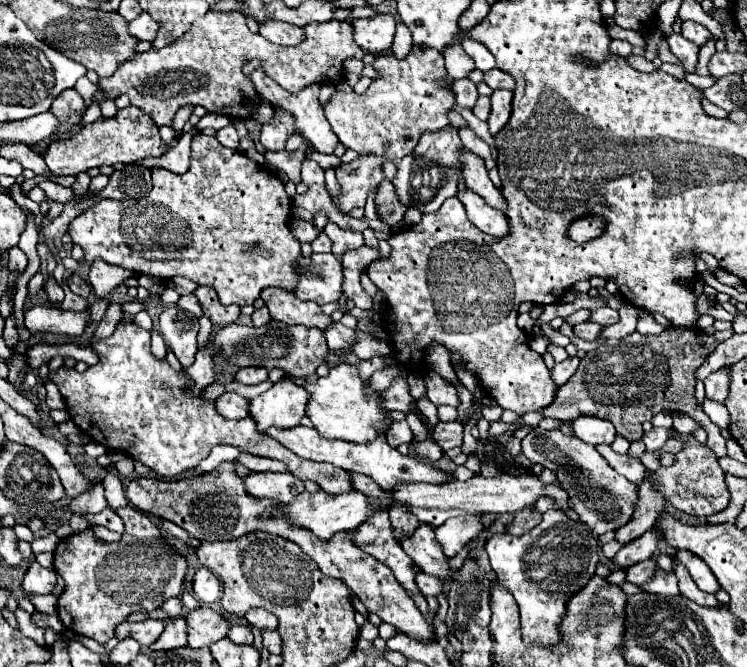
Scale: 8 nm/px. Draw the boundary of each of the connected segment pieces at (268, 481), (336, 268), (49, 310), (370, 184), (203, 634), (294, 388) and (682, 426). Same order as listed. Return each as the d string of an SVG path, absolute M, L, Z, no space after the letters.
M248 473L242 481L244 489L254 499L276 499L288 503L294 495L304 491L302 481L292 473Z
M312 253L310 259L300 257L296 261L296 271L300 275L300 283L294 289L298 299L314 301L318 305L340 299L342 295L342 265L332 255Z
M34 305L24 315L24 325L32 333L52 331L80 337L90 323L92 323L90 307L82 311L62 311L48 305Z
M366 153L358 155L350 163L342 163L336 169L336 179L342 187L340 197L336 199L336 207L342 213L348 213L354 207L364 207L368 193L376 195L380 183L384 181L382 165L388 161L384 155Z
M206 605L188 611L186 619L188 619L188 645L194 649L208 647L210 643L226 637L234 625L230 617L224 617L222 613Z
M284 375L268 391L250 401L250 413L258 431L264 433L270 425L280 429L292 429L300 425L306 405L308 391L302 385L296 385L290 375Z
M674 415L674 425L672 427L674 427L674 431L678 431L682 435L688 435L688 433L692 433L692 429L696 429L696 423L686 415Z

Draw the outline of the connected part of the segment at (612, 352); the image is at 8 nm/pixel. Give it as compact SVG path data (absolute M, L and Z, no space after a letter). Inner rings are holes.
M668 327L664 329L660 335L640 335L640 333L632 333L628 337L616 339L612 343L612 339L606 341L606 345L598 347L596 351L590 351L582 361L578 371L558 389L552 405L548 405L542 413L544 417L554 417L560 421L574 421L580 415L594 415L600 419L608 419L614 423L616 433L622 435L626 441L640 441L642 439L642 423L650 421L654 415L658 413L686 413L690 415L694 421L698 421L704 431L708 433L708 447L718 455L724 457L726 455L726 439L720 435L720 429L708 419L708 415L702 411L702 407L698 407L696 397L694 397L694 371L704 363L704 359L708 357L708 353L712 353L716 349L718 341L712 339L710 335L706 335L700 329L688 329L688 327Z

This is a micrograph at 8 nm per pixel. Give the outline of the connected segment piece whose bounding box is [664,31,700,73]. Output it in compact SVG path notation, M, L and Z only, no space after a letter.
M670 31L670 33L664 33L664 41L668 43L670 51L678 57L678 59L686 59L686 73L694 73L696 69L696 61L698 61L698 51L700 47L690 43L688 39L684 39L682 35Z

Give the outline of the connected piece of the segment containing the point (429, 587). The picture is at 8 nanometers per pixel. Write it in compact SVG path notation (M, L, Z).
M420 573L420 575L416 575L416 583L418 583L420 591L422 591L426 597L428 597L428 595L442 595L442 593L446 591L444 583L442 583L438 577L434 577L434 575Z

